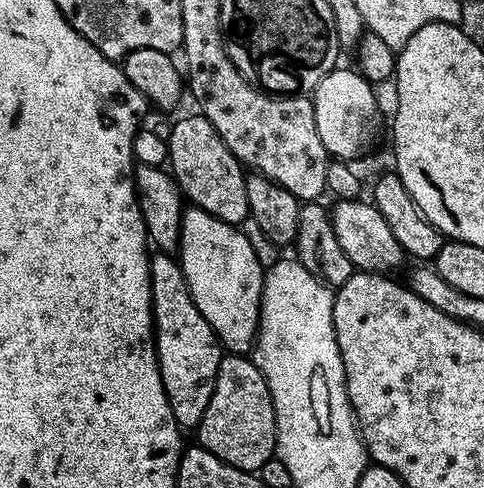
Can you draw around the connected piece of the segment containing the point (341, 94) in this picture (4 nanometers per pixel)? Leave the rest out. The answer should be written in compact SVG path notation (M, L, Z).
M355 67L333 68L310 93L314 106L314 126L318 126L318 138L326 146L329 157L337 161L355 162L376 140L380 128L380 104L376 101L374 84Z

